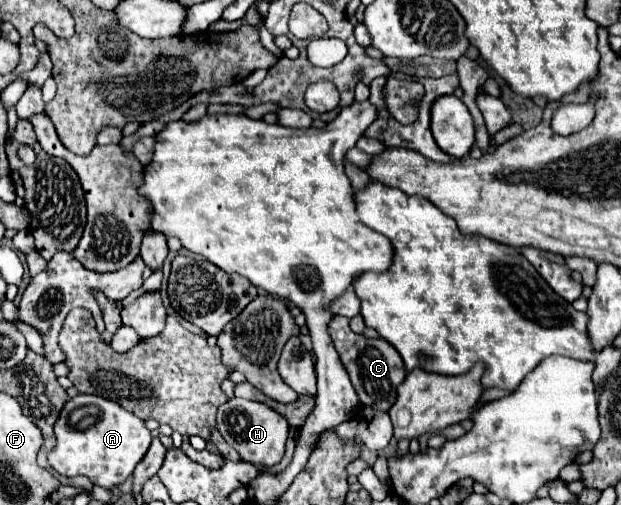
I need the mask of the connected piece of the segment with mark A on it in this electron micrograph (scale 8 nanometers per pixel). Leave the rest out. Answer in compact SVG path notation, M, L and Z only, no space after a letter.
M76 395L68 399L54 423L54 435L56 445L48 453L52 469L64 477L86 475L100 487L122 485L132 475L138 461L146 455L152 439L144 421L98 395Z

